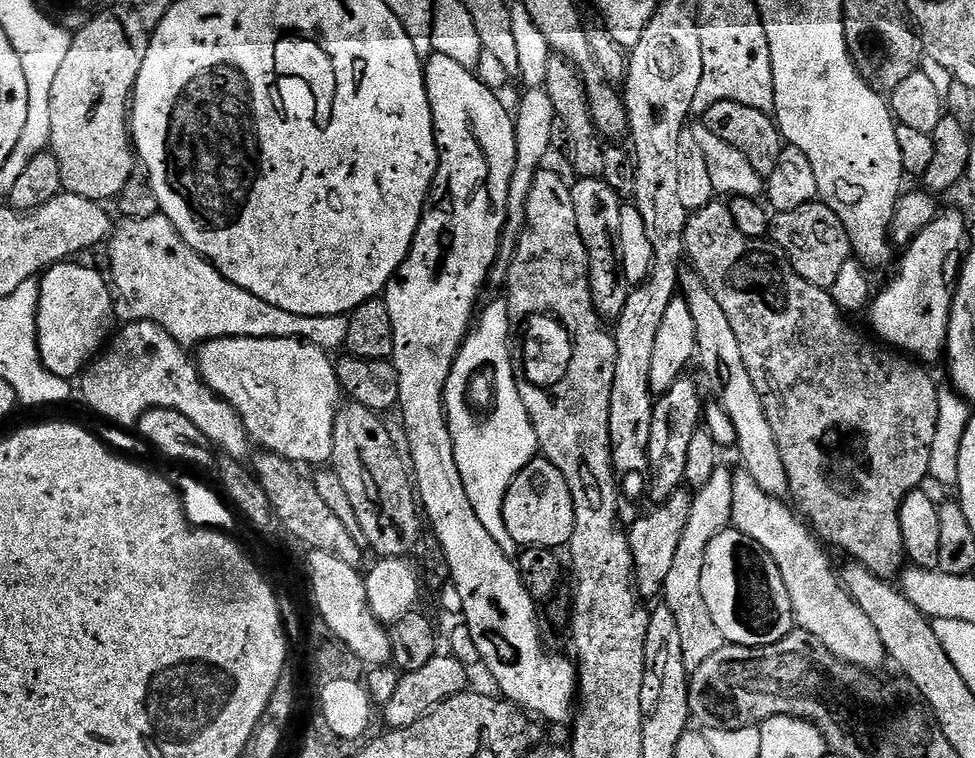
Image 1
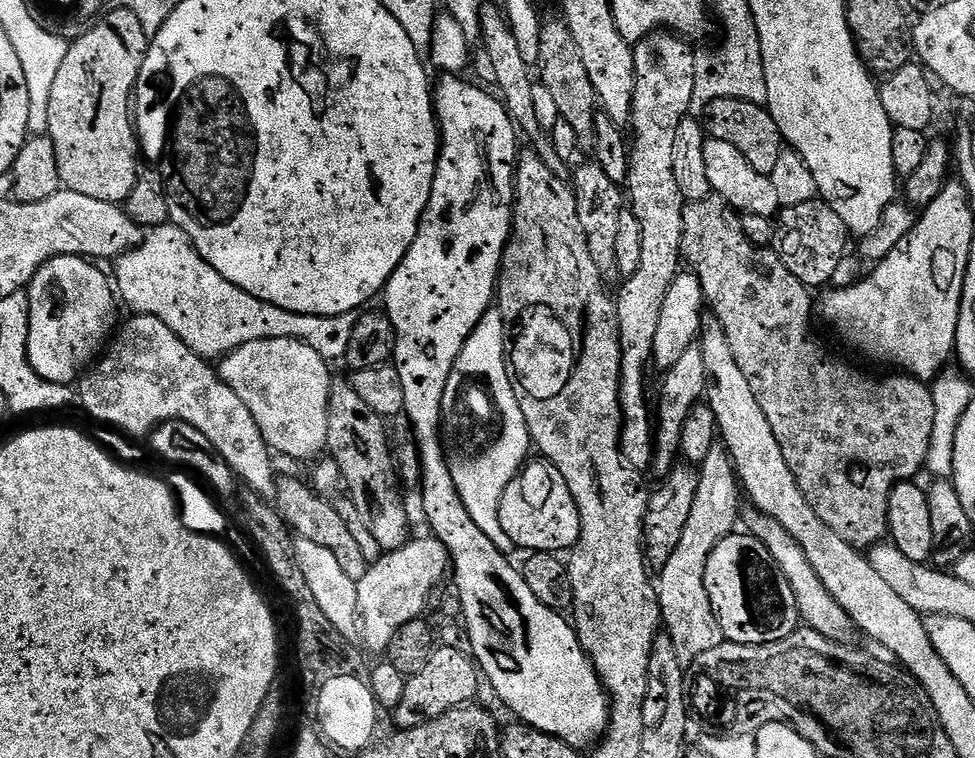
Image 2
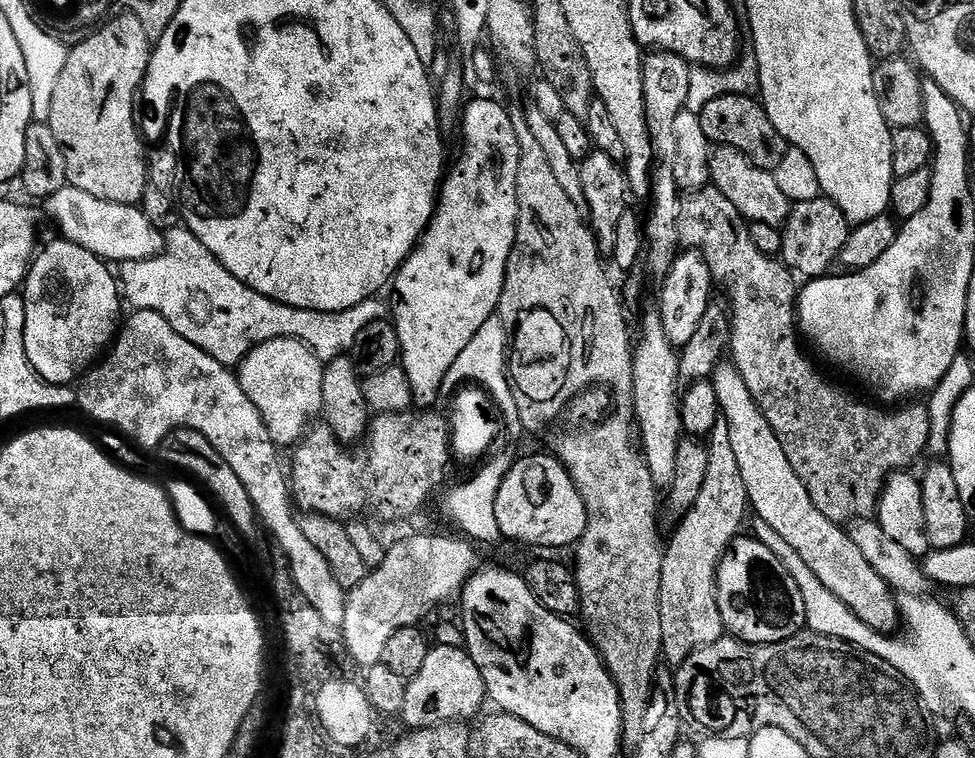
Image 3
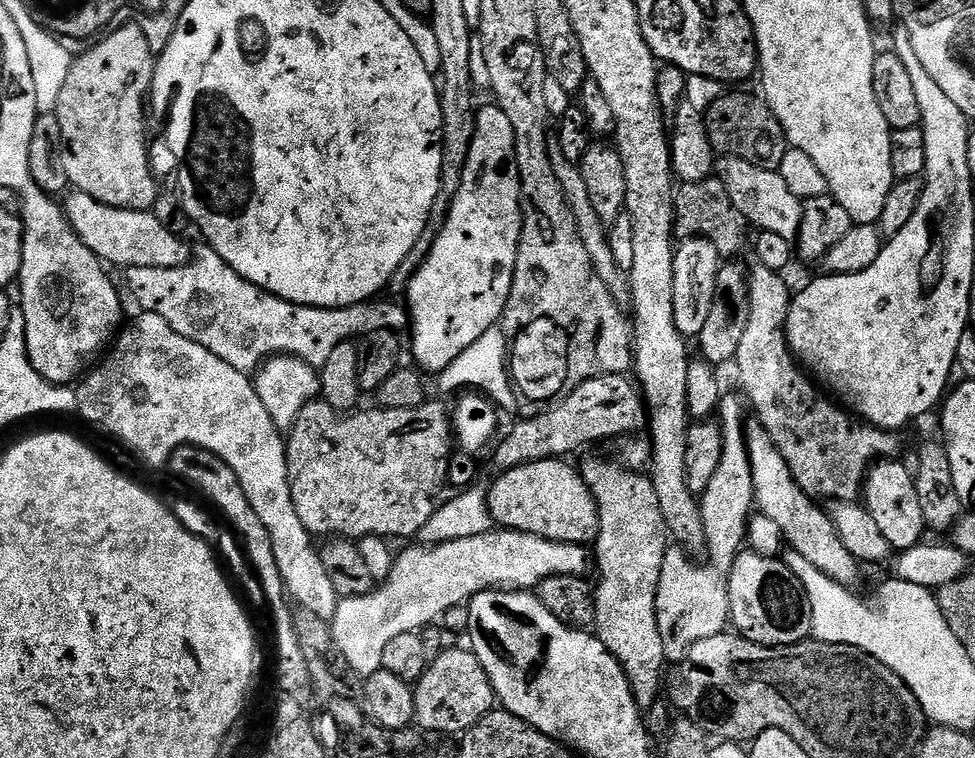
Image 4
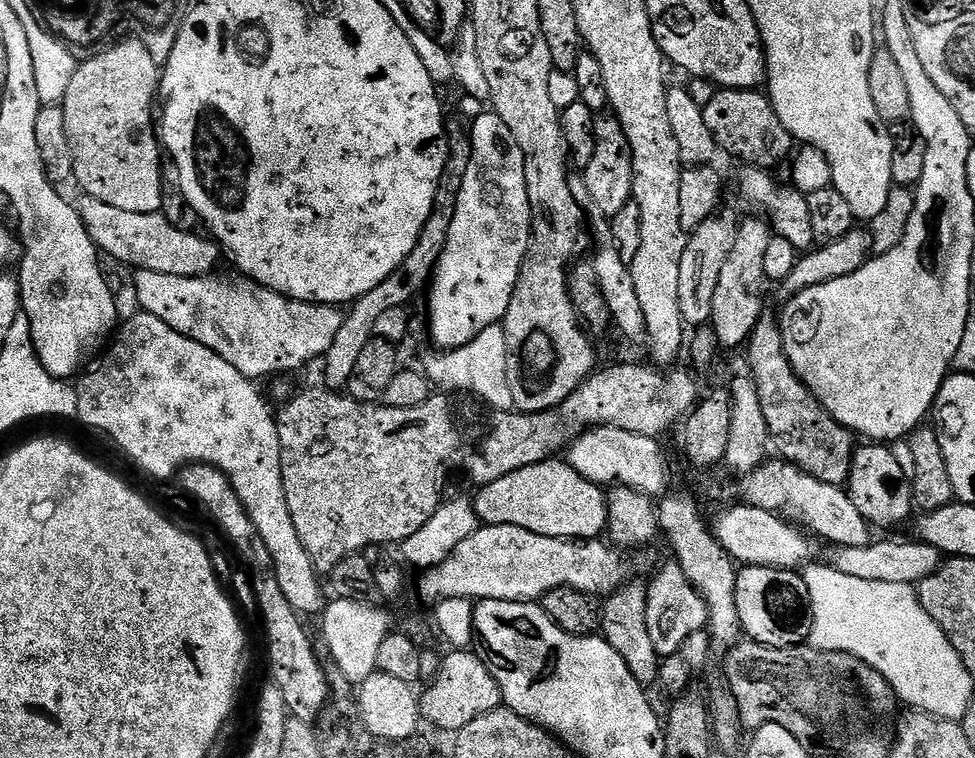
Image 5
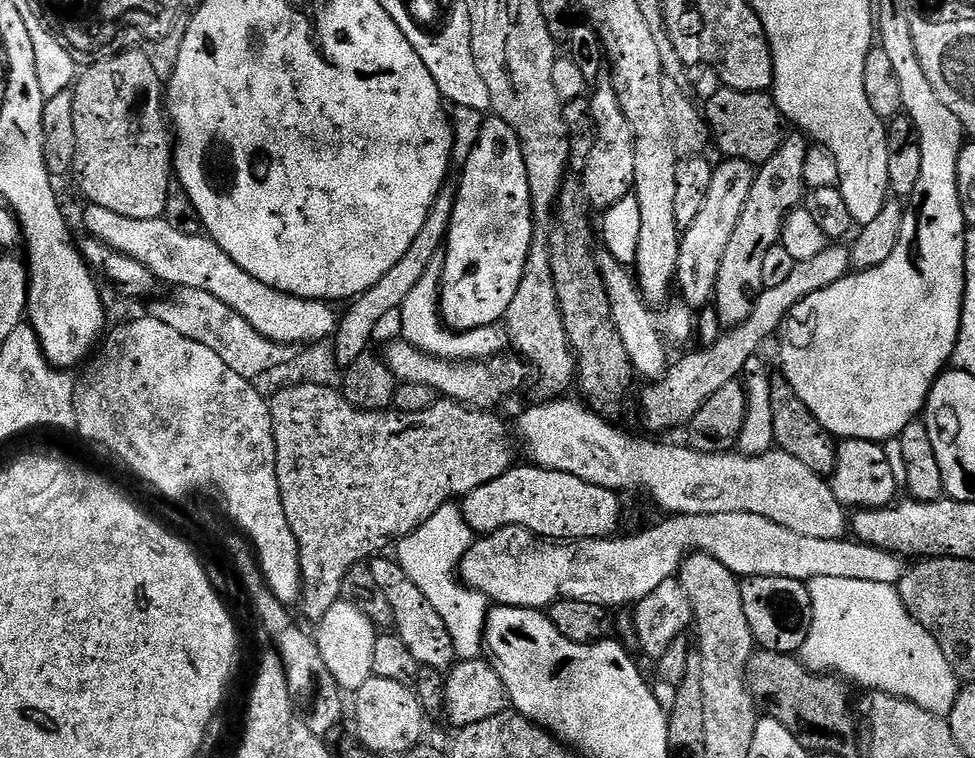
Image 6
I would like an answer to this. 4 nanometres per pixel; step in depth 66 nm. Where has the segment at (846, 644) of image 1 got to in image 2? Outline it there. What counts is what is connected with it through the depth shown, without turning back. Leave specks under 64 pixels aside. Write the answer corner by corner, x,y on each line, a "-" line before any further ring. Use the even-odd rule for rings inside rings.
748,508
743,511
742,522
743,525
745,523
747,526
745,528
747,533
755,537
756,540
760,540
770,550
775,564
782,570
786,580
790,582
803,623
824,637
831,638
831,640
840,643
851,641
852,634
856,632
852,620
826,590
822,580
818,578
818,574
814,572
814,568
806,559
806,554
803,553
802,548
798,546
794,538
778,522
755,508

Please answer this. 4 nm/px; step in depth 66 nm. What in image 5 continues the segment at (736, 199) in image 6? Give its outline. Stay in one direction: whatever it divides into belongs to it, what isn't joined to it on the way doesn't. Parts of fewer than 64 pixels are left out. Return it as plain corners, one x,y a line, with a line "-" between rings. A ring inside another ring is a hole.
723,212
713,215
689,235
686,254
682,254
678,306
682,306
682,318
688,326
707,324
712,318
714,289
718,287
718,278
722,274
723,264
726,263
726,254
730,254
730,246
734,242
738,227
737,217
734,218
730,213

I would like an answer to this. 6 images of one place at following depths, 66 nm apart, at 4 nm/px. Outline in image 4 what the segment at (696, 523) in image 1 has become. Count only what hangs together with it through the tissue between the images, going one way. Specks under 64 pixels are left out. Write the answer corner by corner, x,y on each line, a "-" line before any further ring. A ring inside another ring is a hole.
725,391
721,395
718,423
722,430
722,458
718,461
714,478
710,478
710,486
706,486
703,496
698,500
704,527
706,557
708,556
708,564
712,568
699,568
692,561
695,559
680,546
669,547
662,562
662,574
658,578
656,595
656,614
664,659
668,662
683,660
694,645
702,642
702,638
721,635
730,624
728,572
745,547
748,521
754,512
754,478
750,470
748,433
746,419
744,420
746,404
741,393
736,392

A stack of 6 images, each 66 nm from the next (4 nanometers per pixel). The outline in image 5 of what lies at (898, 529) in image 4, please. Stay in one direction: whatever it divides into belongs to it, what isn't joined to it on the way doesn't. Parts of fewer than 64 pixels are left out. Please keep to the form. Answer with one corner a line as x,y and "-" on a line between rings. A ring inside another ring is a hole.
880,442
865,443
865,448
857,447
852,453
852,465
848,475
846,491
850,502
858,509
858,514
866,518
873,529
896,528
908,519
913,519
912,481
909,473
900,465
900,460
891,452
891,447

